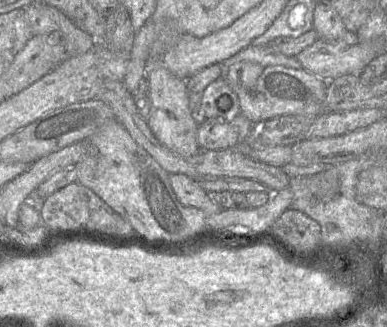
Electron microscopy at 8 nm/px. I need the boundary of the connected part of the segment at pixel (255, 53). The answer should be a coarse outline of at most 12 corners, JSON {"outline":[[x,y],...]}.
{"outline":[[250,46],[220,64],[221,78],[228,66],[241,61],[263,68],[302,69],[296,57]]}

